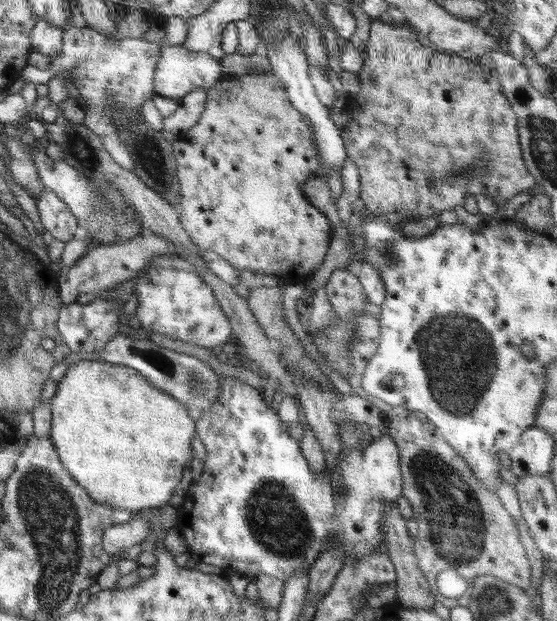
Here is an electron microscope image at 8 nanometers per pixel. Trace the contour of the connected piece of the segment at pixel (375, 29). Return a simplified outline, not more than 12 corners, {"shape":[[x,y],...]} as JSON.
{"shape":[[372,19],[341,136],[411,221],[536,184],[496,69]]}

